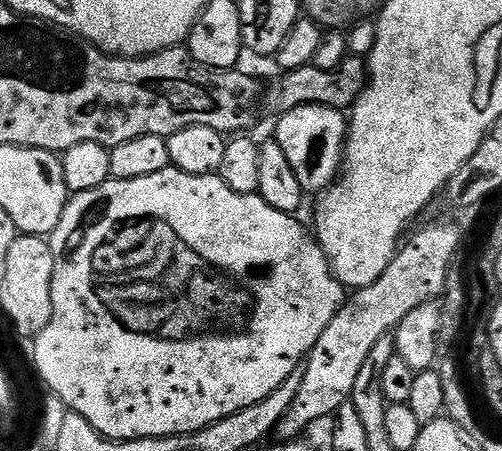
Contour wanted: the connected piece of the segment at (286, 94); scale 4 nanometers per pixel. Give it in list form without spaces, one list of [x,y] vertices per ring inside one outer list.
[[[352,54],[346,56],[343,63],[335,70],[319,70],[316,63],[311,63],[290,72],[282,71],[280,75],[281,77],[270,88],[268,85],[263,96],[264,107],[266,109],[269,107],[271,111],[277,112],[276,114],[284,114],[308,104],[349,110],[361,97],[363,90],[369,86],[369,70],[366,61]]]

